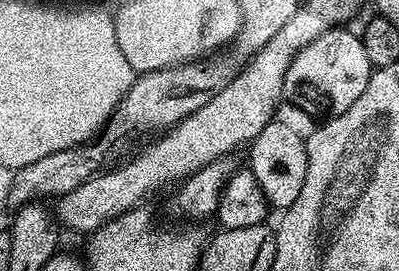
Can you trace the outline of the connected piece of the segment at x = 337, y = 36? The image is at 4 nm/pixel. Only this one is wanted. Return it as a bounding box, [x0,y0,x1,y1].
[283,27,372,119]

